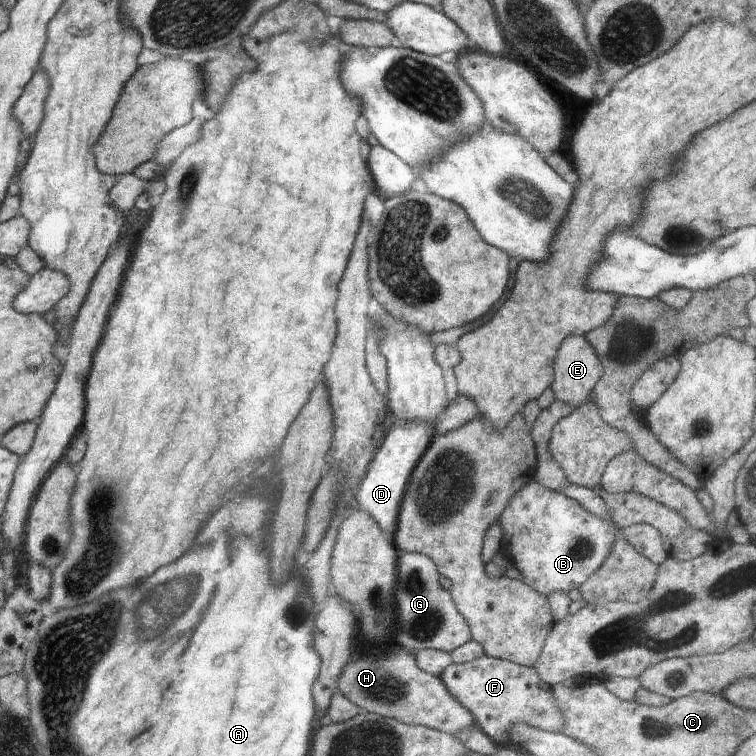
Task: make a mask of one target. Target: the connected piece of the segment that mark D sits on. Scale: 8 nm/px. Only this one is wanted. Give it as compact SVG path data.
M396 421L386 434L386 440L380 446L356 492L355 507L364 510L389 536L393 536L398 528L398 514L400 514L400 506L402 506L410 476L418 466L420 458L424 456L424 452L428 450L434 436L435 430L426 422Z

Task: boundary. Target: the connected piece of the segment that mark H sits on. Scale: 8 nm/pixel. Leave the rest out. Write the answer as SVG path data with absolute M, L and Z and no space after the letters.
M399 645L384 654L374 649L355 651L338 678L338 691L361 710L456 737L460 730L477 724L472 714L450 695L441 678L420 670L415 656L406 654Z

